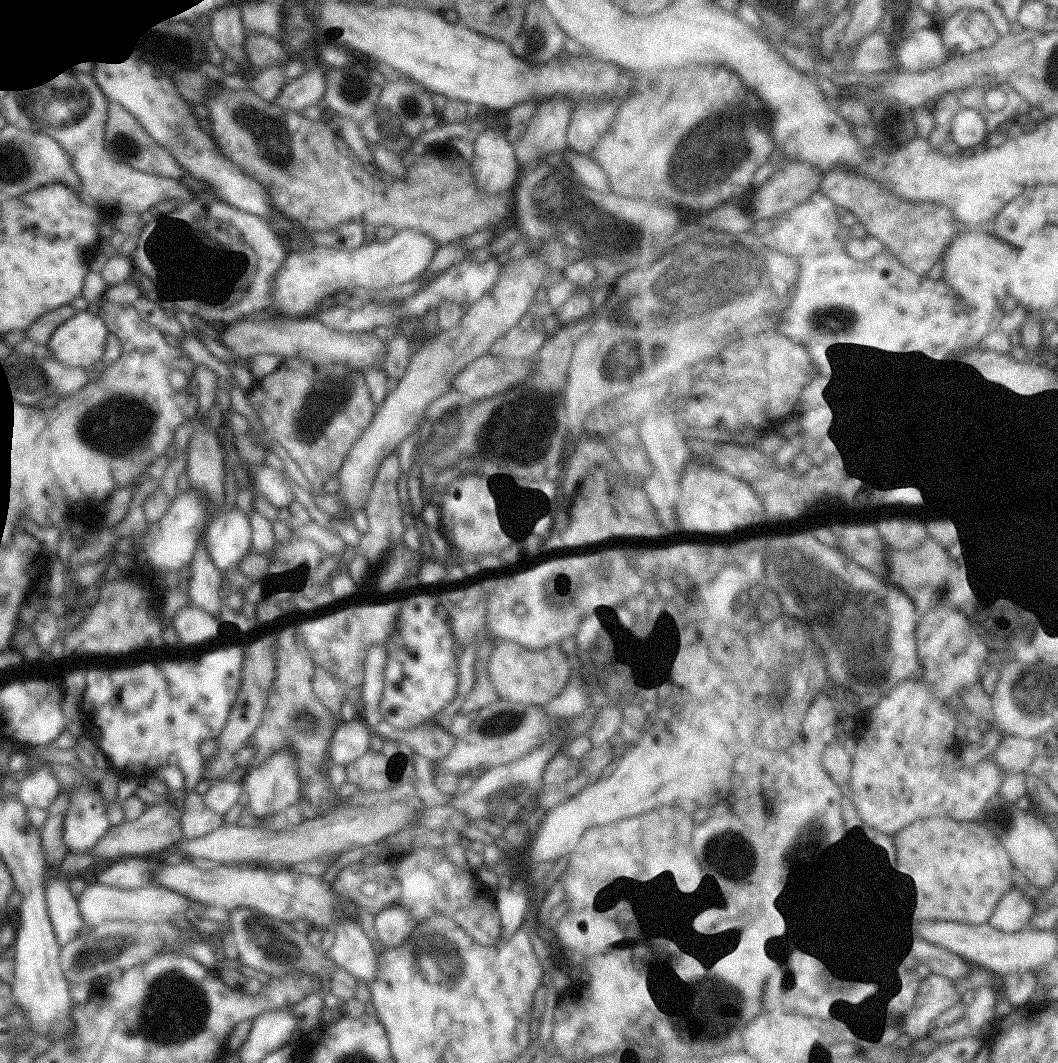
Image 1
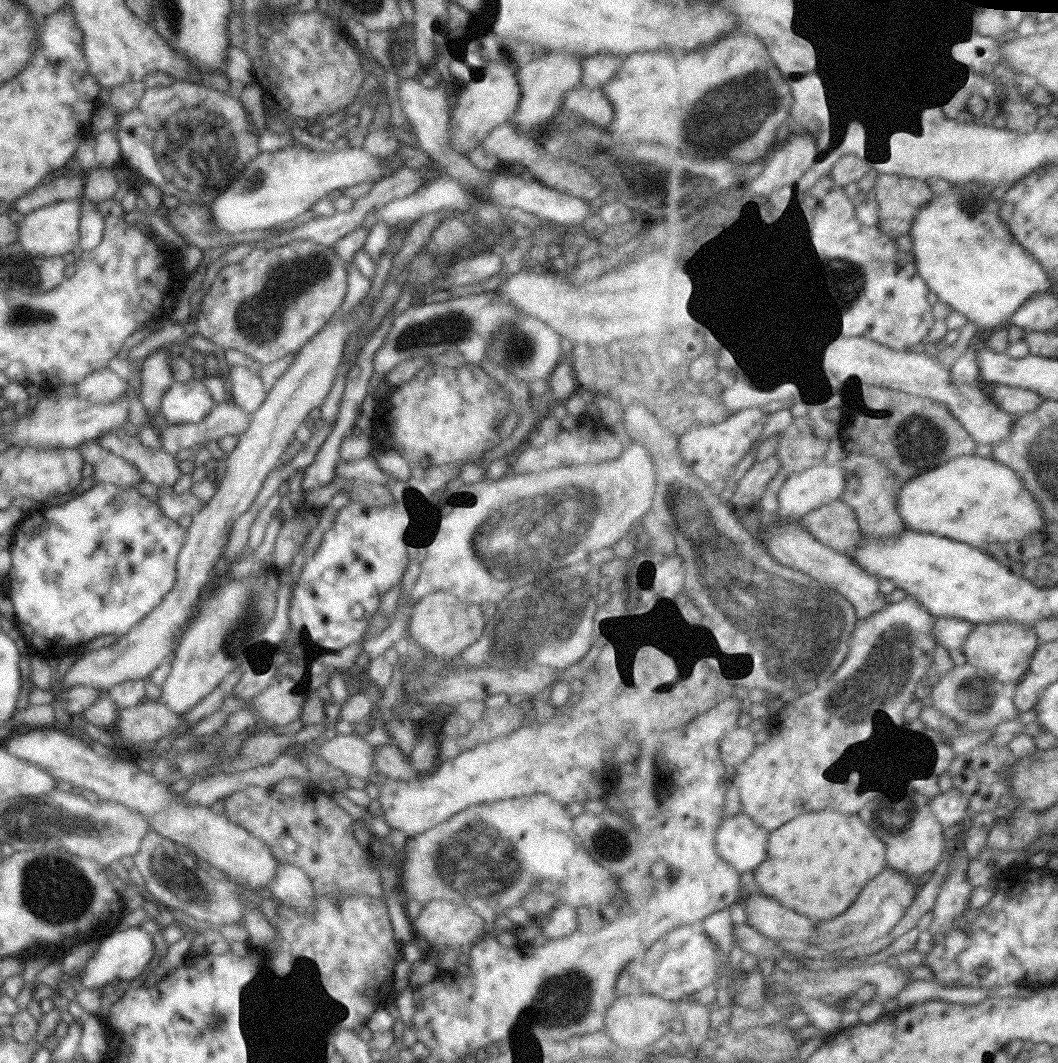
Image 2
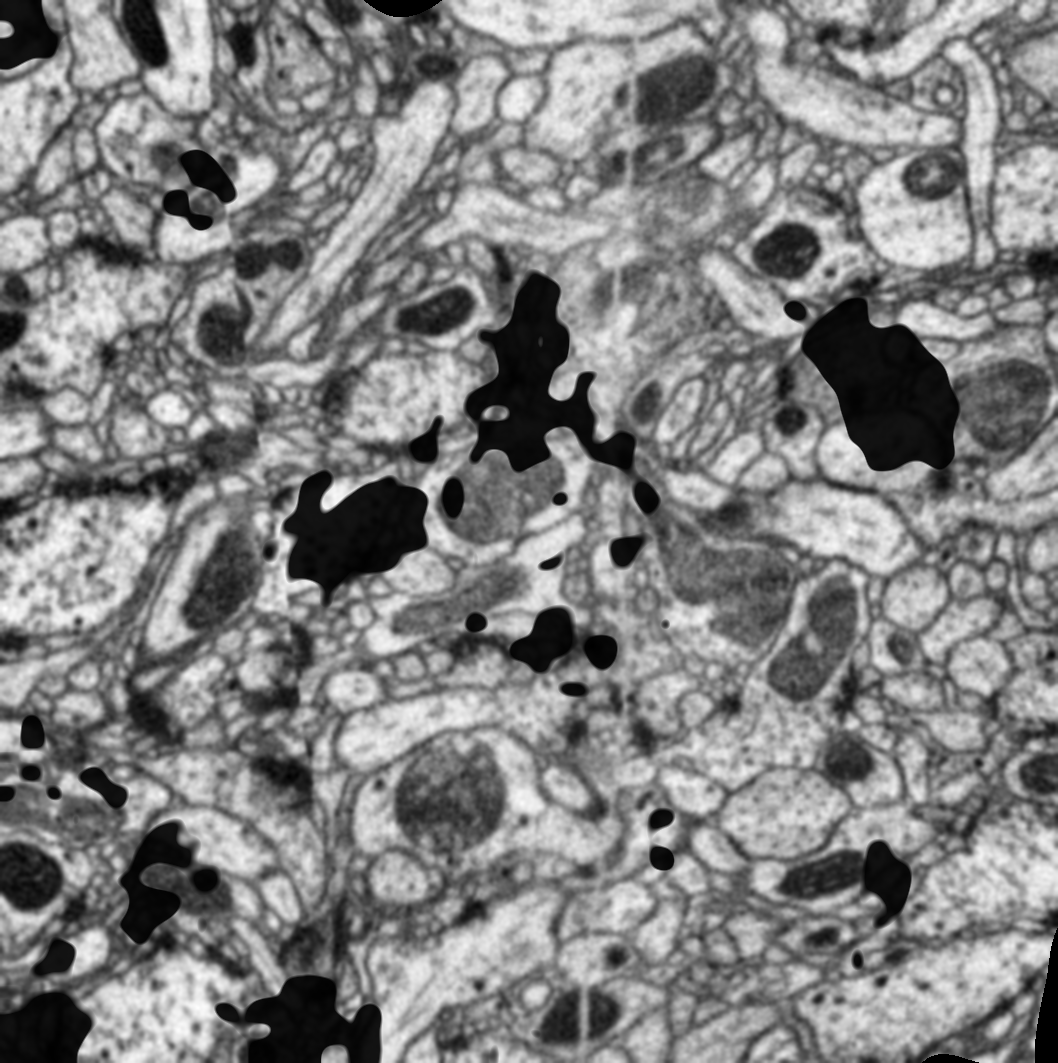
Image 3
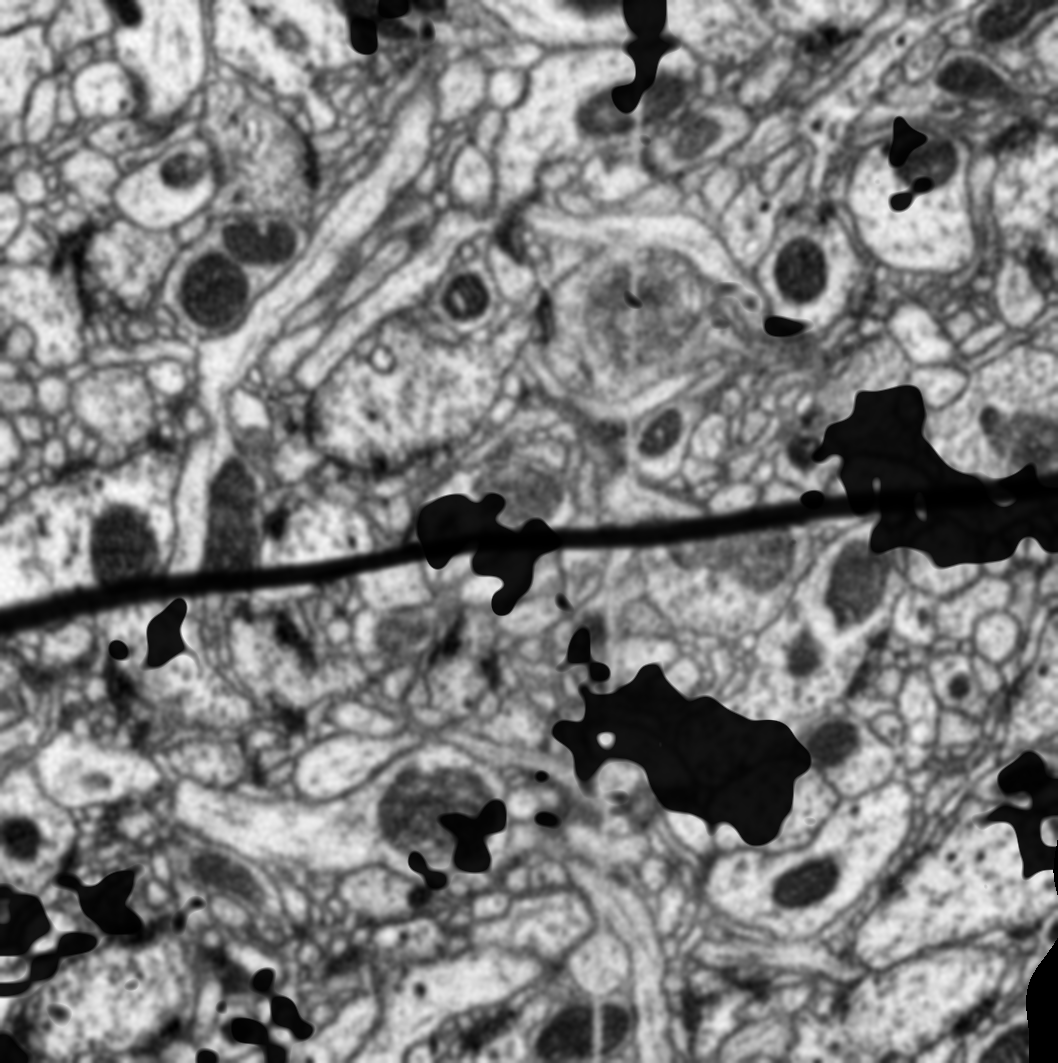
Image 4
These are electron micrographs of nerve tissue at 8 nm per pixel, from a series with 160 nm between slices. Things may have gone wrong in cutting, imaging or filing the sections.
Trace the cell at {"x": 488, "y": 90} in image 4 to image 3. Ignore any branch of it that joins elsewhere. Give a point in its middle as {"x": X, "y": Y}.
{"x": 520, "y": 97}

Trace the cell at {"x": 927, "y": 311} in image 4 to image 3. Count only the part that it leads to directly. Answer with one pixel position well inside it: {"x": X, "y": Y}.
{"x": 926, "y": 320}

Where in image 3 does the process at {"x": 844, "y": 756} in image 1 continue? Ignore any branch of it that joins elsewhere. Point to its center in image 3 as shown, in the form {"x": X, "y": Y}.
{"x": 696, "y": 708}

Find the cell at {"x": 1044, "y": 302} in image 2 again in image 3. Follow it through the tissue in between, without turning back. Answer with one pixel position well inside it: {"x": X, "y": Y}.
{"x": 982, "y": 124}

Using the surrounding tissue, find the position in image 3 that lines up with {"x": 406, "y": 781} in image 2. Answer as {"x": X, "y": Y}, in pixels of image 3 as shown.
{"x": 389, "y": 706}

